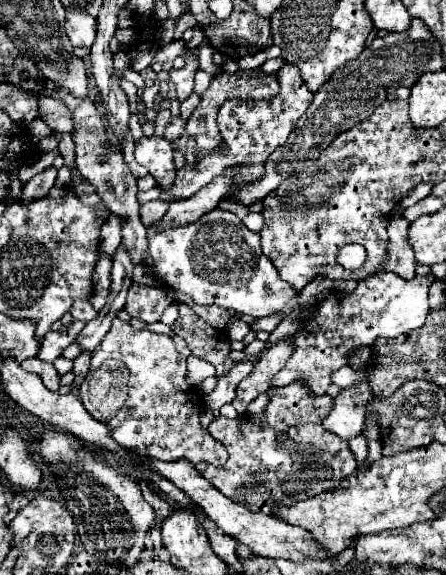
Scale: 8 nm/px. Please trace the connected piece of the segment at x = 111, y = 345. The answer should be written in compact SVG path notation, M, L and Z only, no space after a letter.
M116 318L104 340L92 352L90 370L84 382L78 386L78 396L84 408L96 420L112 428L112 438L118 440L120 446L126 446L140 456L158 460L186 458L192 464L204 460L212 466L222 466L228 460L226 448L218 440L214 440L200 424L200 412L204 408L200 392L186 382L186 358L176 350L170 336L154 334L150 330L134 330L128 322Z

